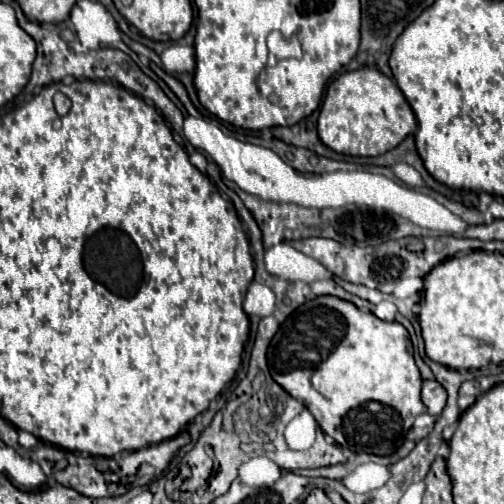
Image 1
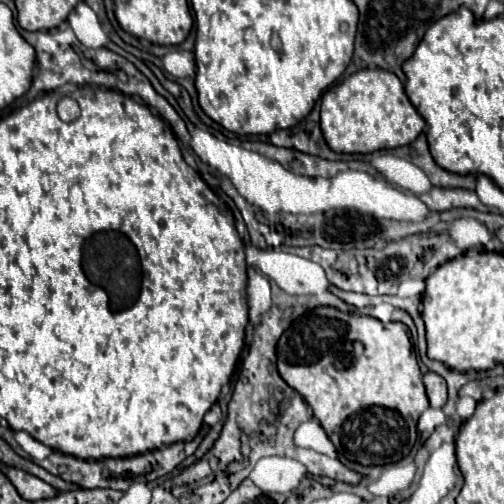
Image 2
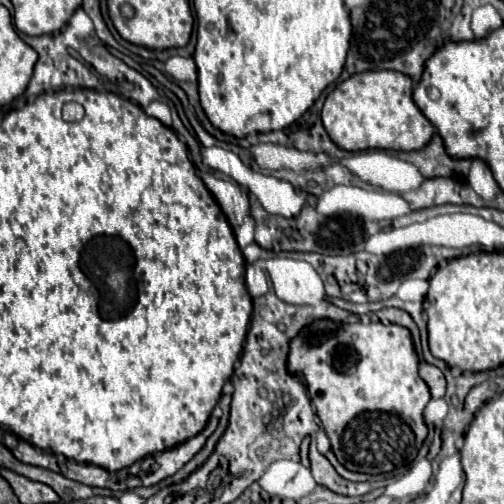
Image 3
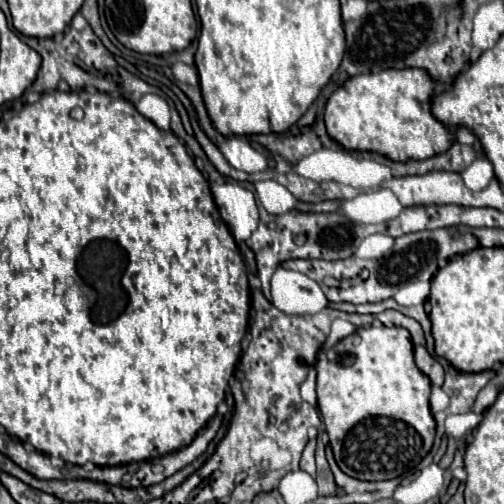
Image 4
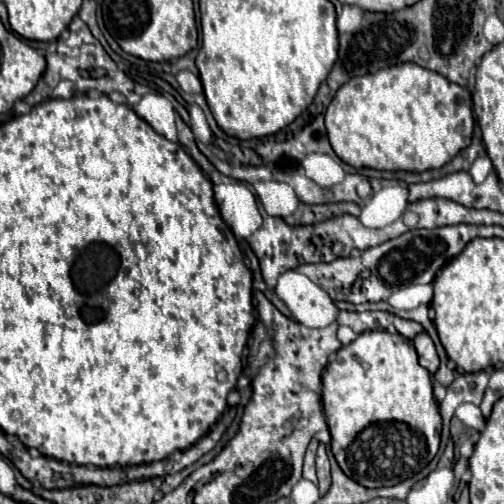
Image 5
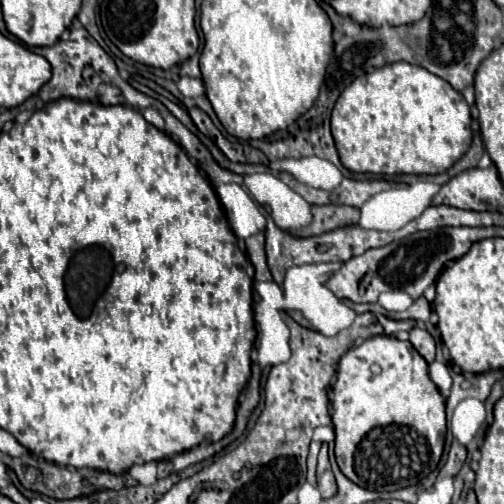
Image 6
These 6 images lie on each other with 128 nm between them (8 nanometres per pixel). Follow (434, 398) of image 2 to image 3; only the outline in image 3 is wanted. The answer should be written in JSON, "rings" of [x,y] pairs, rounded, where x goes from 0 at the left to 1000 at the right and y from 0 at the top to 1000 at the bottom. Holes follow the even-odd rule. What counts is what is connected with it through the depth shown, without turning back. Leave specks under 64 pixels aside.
{"rings":[[[837,718],[833,722],[833,746],[849,762],[857,790],[877,790],[881,786],[881,778],[885,778],[885,750],[881,750],[881,742],[865,726]]]}

